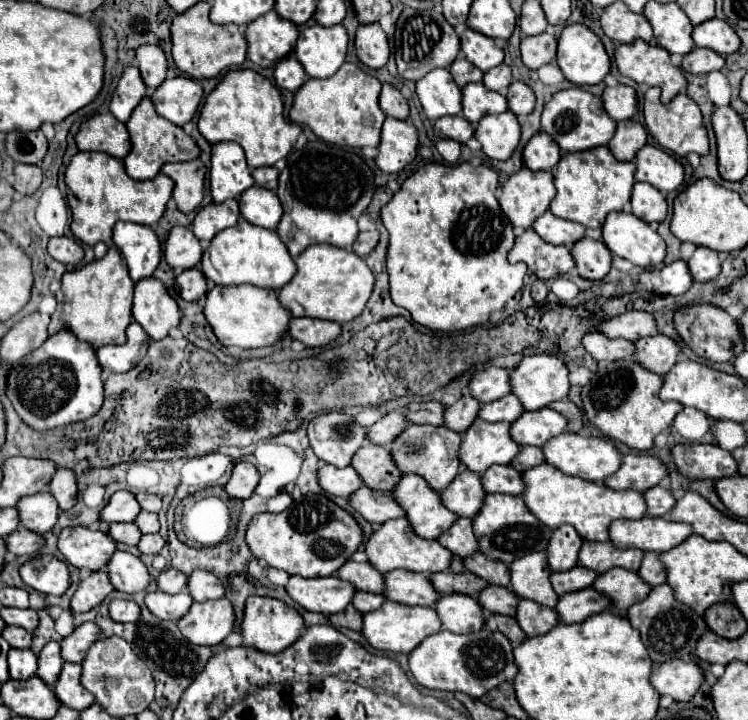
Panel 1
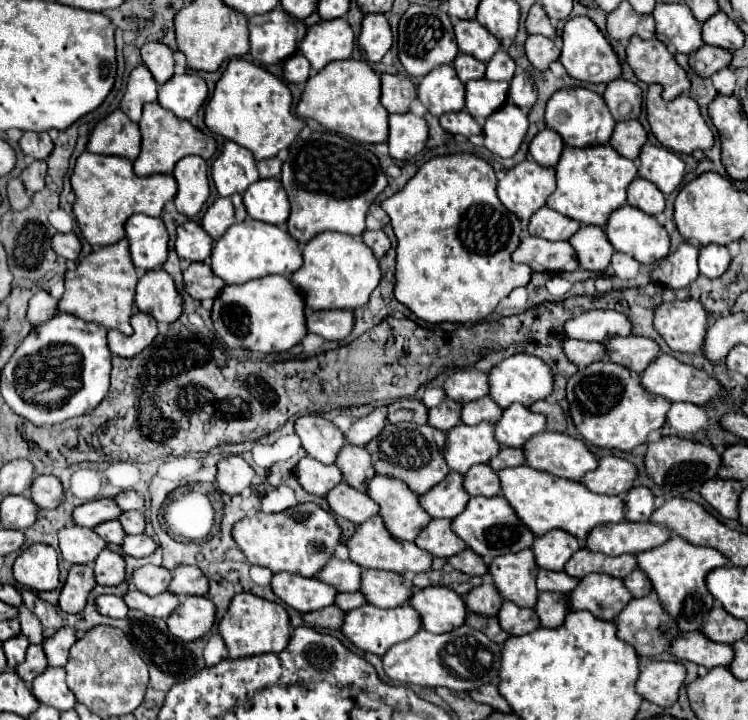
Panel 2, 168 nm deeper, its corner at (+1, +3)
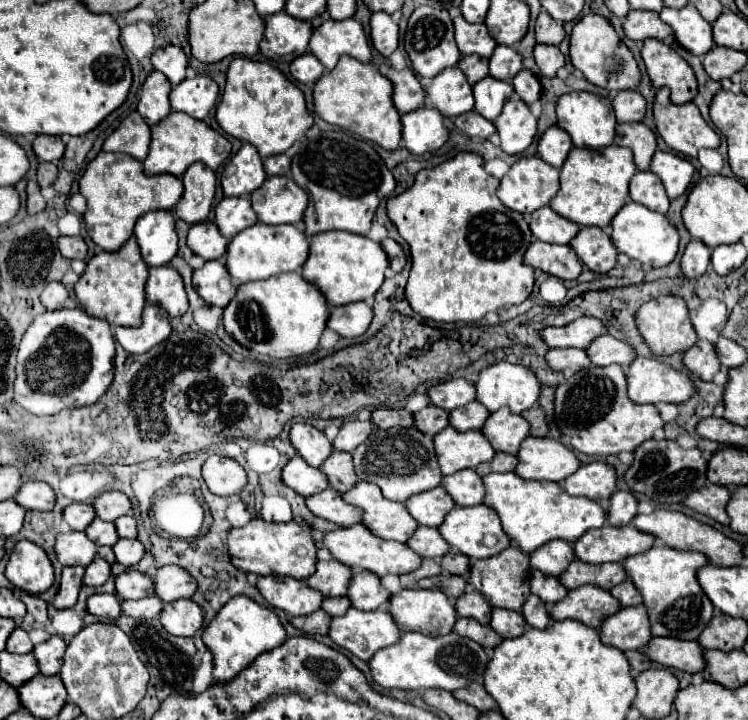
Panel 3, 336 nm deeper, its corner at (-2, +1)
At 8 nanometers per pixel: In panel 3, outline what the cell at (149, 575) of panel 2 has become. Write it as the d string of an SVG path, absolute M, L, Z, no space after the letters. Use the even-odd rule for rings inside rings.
M125 570L115 578L115 594L121 600L139 600L151 596L151 578L141 574L139 570Z

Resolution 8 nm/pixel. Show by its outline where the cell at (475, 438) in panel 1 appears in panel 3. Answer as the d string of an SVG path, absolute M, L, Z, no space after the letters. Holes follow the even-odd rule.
M447 426L433 438L433 446L443 476L465 468L477 468L481 462L489 462L495 456L495 450L487 446L487 440L479 430L457 432L453 426Z

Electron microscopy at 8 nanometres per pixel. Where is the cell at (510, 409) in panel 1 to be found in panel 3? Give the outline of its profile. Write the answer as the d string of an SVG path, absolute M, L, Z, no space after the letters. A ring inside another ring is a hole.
M471 402L463 408L455 408L449 412L449 424L457 430L457 432L467 432L467 430L479 430L479 426L483 426L483 422L487 420L489 410L485 410L483 406L479 406L479 402Z

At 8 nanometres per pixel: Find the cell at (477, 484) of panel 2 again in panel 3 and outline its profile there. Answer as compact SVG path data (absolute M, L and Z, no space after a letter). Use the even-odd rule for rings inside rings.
M459 470L457 474L443 476L441 486L457 506L477 506L483 502L483 480L475 470Z

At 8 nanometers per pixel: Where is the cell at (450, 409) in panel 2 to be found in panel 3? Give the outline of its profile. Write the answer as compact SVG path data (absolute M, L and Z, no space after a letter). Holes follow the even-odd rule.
M427 406L427 408L419 410L419 412L415 412L413 416L415 416L415 428L421 430L423 434L427 434L427 436L435 436L443 428L449 426L447 412L445 410L439 410L435 406Z

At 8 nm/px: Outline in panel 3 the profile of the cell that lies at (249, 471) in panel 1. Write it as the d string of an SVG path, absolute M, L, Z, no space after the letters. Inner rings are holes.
M213 454L203 464L203 480L213 494L233 496L247 484L247 474L233 458Z

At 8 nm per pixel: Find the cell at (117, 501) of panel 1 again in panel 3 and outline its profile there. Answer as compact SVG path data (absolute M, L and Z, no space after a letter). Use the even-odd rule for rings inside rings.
M69 504L63 510L63 520L69 524L71 530L85 530L95 518L95 510L89 504Z

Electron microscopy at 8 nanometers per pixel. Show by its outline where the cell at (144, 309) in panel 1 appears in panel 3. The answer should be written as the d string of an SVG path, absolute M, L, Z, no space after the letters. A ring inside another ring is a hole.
M173 266L149 268L145 292L149 302L163 306L171 316L181 316L187 310L187 294L183 288L183 278Z

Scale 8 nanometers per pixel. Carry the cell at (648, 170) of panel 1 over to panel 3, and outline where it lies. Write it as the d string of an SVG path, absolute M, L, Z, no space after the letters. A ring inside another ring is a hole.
M661 150L655 152L651 160L651 170L661 178L667 196L671 200L679 198L687 190L695 172L693 164L687 158L673 152L661 152Z

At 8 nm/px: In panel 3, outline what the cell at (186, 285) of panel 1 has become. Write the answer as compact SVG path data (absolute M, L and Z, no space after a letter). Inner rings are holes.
M211 260L203 268L195 270L193 286L207 304L219 308L225 308L237 294L237 288L227 272L227 266L219 260Z

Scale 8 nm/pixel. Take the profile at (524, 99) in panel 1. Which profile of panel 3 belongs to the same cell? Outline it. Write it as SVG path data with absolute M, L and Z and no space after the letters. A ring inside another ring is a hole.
M519 70L519 74L513 78L513 88L523 98L523 102L531 104L541 98L541 82L531 70Z

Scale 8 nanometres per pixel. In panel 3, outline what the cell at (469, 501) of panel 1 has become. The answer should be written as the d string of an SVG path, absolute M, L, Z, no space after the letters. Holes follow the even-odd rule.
M441 486L415 494L405 502L407 512L417 520L417 524L429 528L437 528L439 522L443 522L447 510L451 510L453 506L455 504L451 502L451 498L447 498L447 492Z

